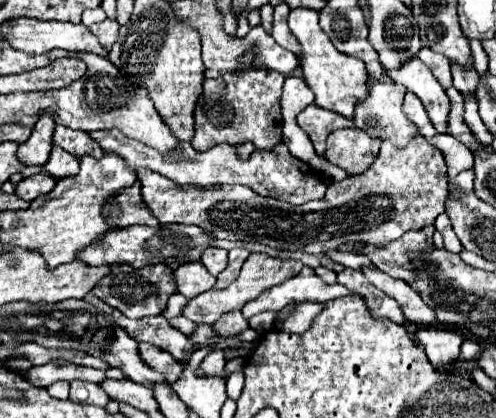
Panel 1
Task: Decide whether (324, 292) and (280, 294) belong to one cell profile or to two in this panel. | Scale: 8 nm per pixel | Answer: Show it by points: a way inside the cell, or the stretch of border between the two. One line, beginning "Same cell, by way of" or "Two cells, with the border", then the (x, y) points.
Same cell, by way of (302, 284)

